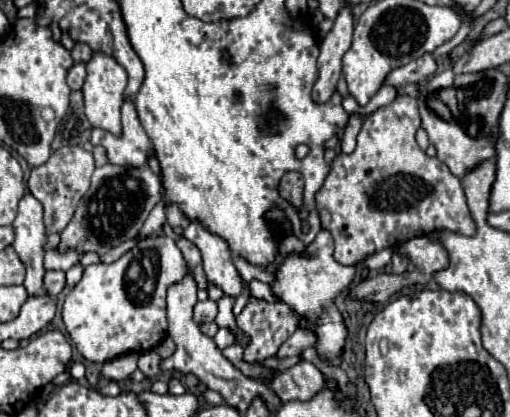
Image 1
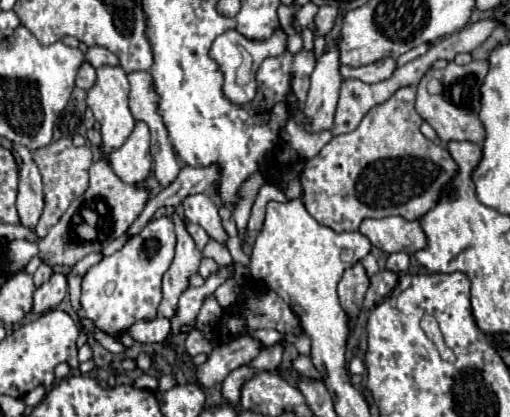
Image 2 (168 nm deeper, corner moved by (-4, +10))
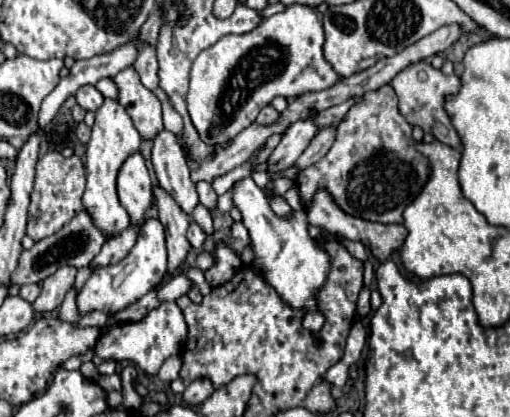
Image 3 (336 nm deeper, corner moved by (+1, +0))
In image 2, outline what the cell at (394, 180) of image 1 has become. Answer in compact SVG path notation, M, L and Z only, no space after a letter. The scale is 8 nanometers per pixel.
M400 88L390 100L374 106L358 124L354 132L334 136L314 158L306 160L300 174L304 190L304 206L310 216L336 232L358 230L364 218L384 218L402 216L406 220L420 220L440 198L442 188L454 178L456 162L448 154L446 146L436 146L432 140L424 138L420 132L422 118L414 110L416 88Z

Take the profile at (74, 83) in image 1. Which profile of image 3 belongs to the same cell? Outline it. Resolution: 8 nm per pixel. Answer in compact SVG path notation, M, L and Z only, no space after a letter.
M81 86L75 98L77 98L77 104L85 110L97 110L103 104L103 96L95 86Z

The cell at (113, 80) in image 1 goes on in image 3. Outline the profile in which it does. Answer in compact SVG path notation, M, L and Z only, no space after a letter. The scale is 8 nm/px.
M105 98L105 102L95 110L95 126L91 134L91 142L87 144L87 158L85 158L85 170L87 170L87 188L83 194L83 204L93 216L93 222L103 230L107 236L117 236L123 232L131 222L127 210L121 206L115 190L115 178L125 162L125 158L139 150L141 136L135 130L131 116L127 114L125 106L121 106L117 100Z

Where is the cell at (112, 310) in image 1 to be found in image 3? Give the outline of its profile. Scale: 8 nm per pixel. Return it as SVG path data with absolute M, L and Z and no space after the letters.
M145 220L141 224L137 244L121 262L93 270L93 274L77 294L77 310L83 316L93 310L99 310L105 314L117 314L129 308L131 304L135 304L147 292L155 290L163 274L167 272L167 248L165 248L163 234L165 234L165 228L161 226L159 220Z

